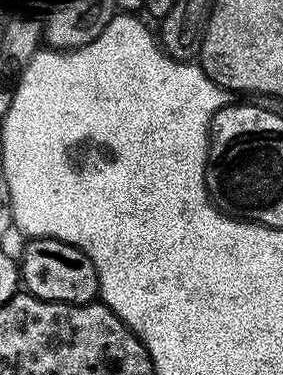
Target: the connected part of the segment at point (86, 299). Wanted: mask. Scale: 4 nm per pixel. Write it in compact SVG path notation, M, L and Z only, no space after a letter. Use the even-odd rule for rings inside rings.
M38 236L29 239L24 246L24 254L18 260L20 279L29 296L37 296L39 300L49 300L59 304L90 304L100 295L98 274L82 254L74 246L61 240Z

